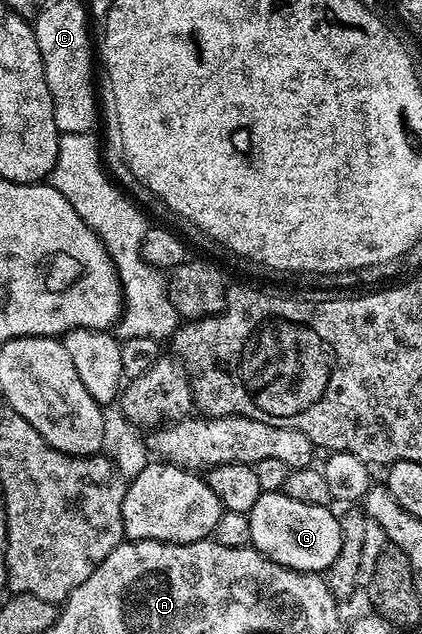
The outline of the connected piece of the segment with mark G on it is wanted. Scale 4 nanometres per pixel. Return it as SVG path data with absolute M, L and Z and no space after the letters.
M262 491L248 513L252 547L289 570L322 573L334 562L342 544L341 522L333 512L330 507L291 500L284 491Z

